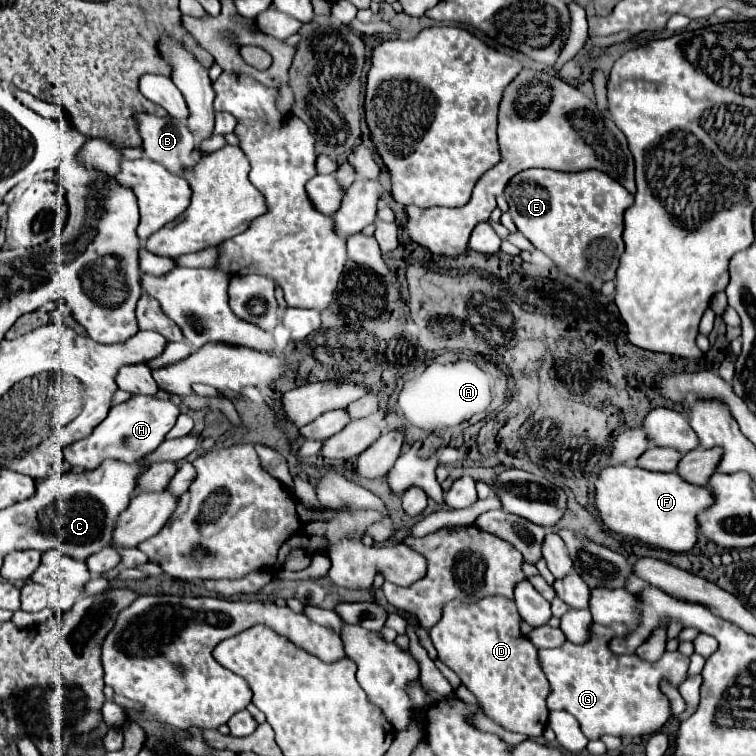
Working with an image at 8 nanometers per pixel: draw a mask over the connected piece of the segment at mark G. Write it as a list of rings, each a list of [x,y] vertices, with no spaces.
[[[590,624],[590,640],[584,644],[572,644],[564,642],[558,648],[544,648],[538,650],[538,660],[540,666],[550,682],[550,694],[546,698],[550,710],[566,710],[570,712],[578,722],[588,740],[598,740],[602,734],[612,734],[612,736],[644,736],[644,734],[654,734],[658,732],[666,720],[672,716],[670,702],[666,694],[660,690],[662,680],[668,682],[670,686],[678,688],[686,678],[688,678],[688,664],[690,658],[680,654],[678,650],[674,652],[664,652],[664,656],[656,662],[646,662],[636,654],[614,654],[608,648],[608,642],[614,638],[612,630],[600,626],[600,624]]]

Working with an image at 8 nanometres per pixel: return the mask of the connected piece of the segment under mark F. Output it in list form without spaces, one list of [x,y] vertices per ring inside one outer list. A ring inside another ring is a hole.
[[[626,464],[604,468],[596,488],[596,508],[608,530],[672,552],[692,550],[698,540],[698,514],[714,502],[710,486],[690,484],[676,472],[652,472]]]

